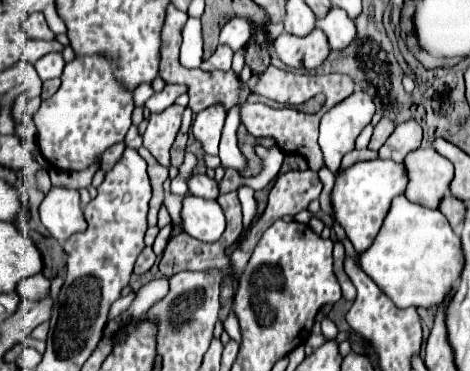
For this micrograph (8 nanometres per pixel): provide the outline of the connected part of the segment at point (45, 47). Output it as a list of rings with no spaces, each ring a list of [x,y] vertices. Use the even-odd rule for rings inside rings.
[[[28,39],[22,59],[28,63],[36,63],[40,57],[44,57],[48,53],[54,53],[54,51],[62,53],[62,49],[64,49],[64,45],[60,45],[58,41],[32,41],[32,39]]]

